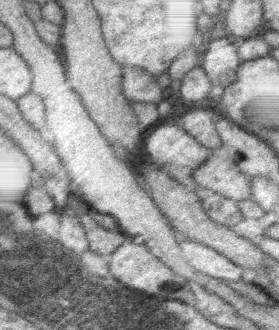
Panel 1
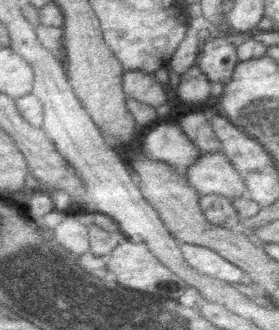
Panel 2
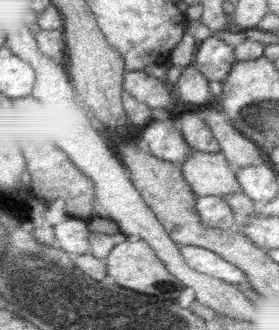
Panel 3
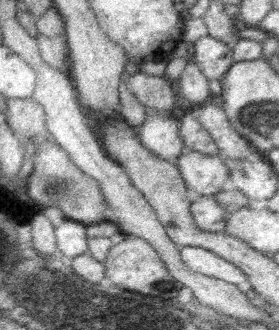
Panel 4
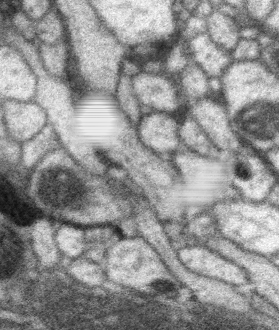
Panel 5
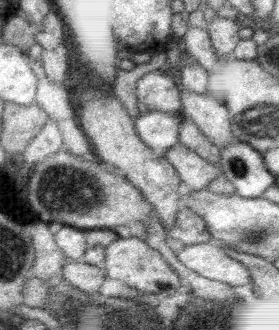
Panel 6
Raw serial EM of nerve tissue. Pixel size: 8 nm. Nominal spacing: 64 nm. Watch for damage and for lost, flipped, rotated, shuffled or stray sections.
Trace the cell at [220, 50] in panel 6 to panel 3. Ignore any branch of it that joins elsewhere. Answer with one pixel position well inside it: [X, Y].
[213, 18]

